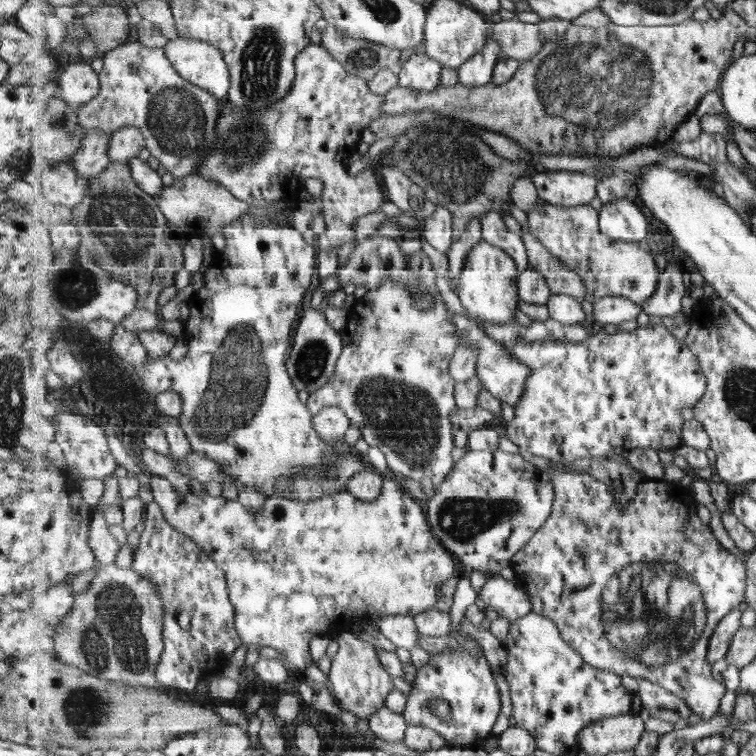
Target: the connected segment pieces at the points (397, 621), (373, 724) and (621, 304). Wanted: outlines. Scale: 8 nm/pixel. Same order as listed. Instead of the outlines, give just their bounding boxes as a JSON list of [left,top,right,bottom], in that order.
[[378,615,423,650],[369,706,408,745],[592,296,642,325]]

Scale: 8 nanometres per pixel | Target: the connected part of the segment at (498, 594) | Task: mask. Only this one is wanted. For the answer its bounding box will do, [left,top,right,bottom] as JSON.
[480,574,533,623]

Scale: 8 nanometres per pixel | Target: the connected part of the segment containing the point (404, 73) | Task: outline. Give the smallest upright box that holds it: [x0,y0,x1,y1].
[398,52,443,92]

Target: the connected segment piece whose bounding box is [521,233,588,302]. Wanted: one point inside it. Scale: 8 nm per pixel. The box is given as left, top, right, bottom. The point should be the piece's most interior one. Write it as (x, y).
(560, 278)

